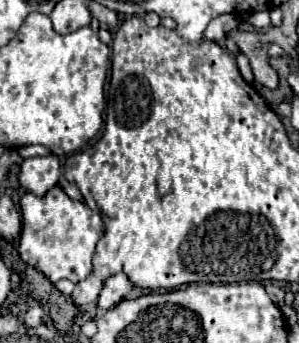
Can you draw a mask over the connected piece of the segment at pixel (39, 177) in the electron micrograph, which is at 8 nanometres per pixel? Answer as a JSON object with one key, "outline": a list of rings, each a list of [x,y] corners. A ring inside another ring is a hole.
{"outline":[[[56,155],[48,157],[30,157],[24,159],[20,171],[20,185],[24,191],[34,193],[36,197],[44,197],[54,185],[58,185],[60,163]]]}

